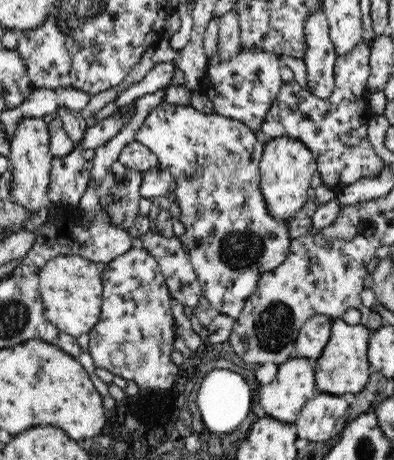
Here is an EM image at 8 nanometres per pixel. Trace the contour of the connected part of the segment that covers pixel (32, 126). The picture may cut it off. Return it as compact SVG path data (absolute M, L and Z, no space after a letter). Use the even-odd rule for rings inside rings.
M41 118L22 119L9 145L10 198L30 213L28 217L33 217L39 210L51 204L47 189L54 156L50 153L50 133L46 125L47 123Z

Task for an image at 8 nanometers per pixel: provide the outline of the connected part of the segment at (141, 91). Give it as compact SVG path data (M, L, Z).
M160 62L160 64L156 64L152 70L148 71L141 82L131 85L117 96L115 101L119 107L132 103L145 94L168 87L175 74L174 65L169 62Z

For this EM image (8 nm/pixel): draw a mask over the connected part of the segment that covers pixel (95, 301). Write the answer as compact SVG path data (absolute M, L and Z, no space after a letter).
M78 255L51 258L39 272L39 291L48 320L74 338L88 334L100 318L103 284L95 262Z

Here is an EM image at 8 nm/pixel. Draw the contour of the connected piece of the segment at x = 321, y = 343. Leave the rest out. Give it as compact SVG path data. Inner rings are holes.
M314 314L312 318L308 318L294 340L297 356L312 361L320 358L330 338L332 322L332 318L323 314Z

